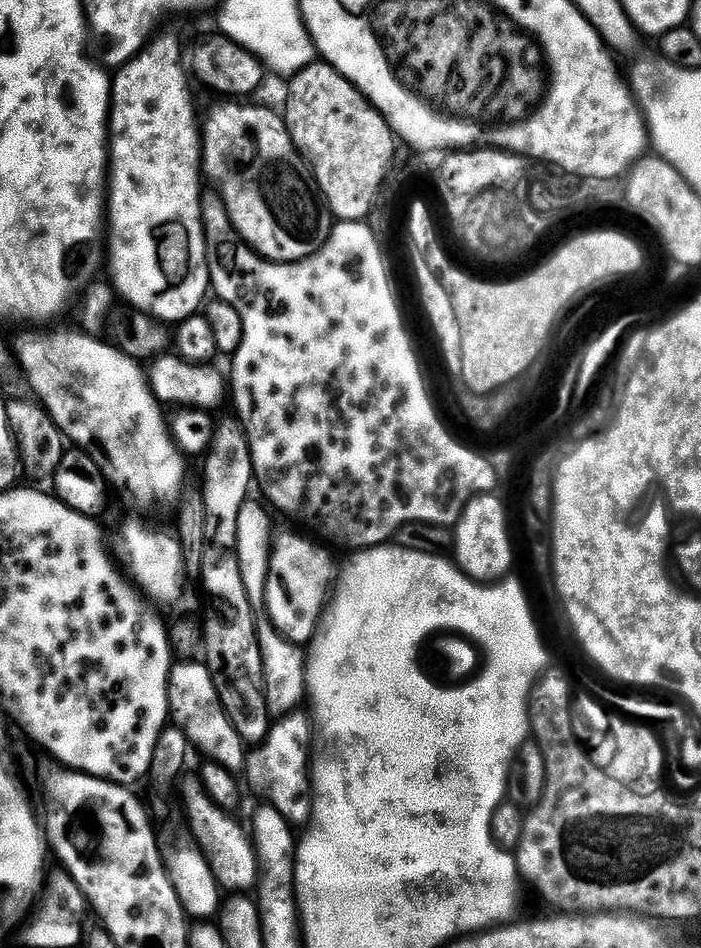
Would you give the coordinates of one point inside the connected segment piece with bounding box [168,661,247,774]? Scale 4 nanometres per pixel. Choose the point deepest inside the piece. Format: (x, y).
(194, 706)

